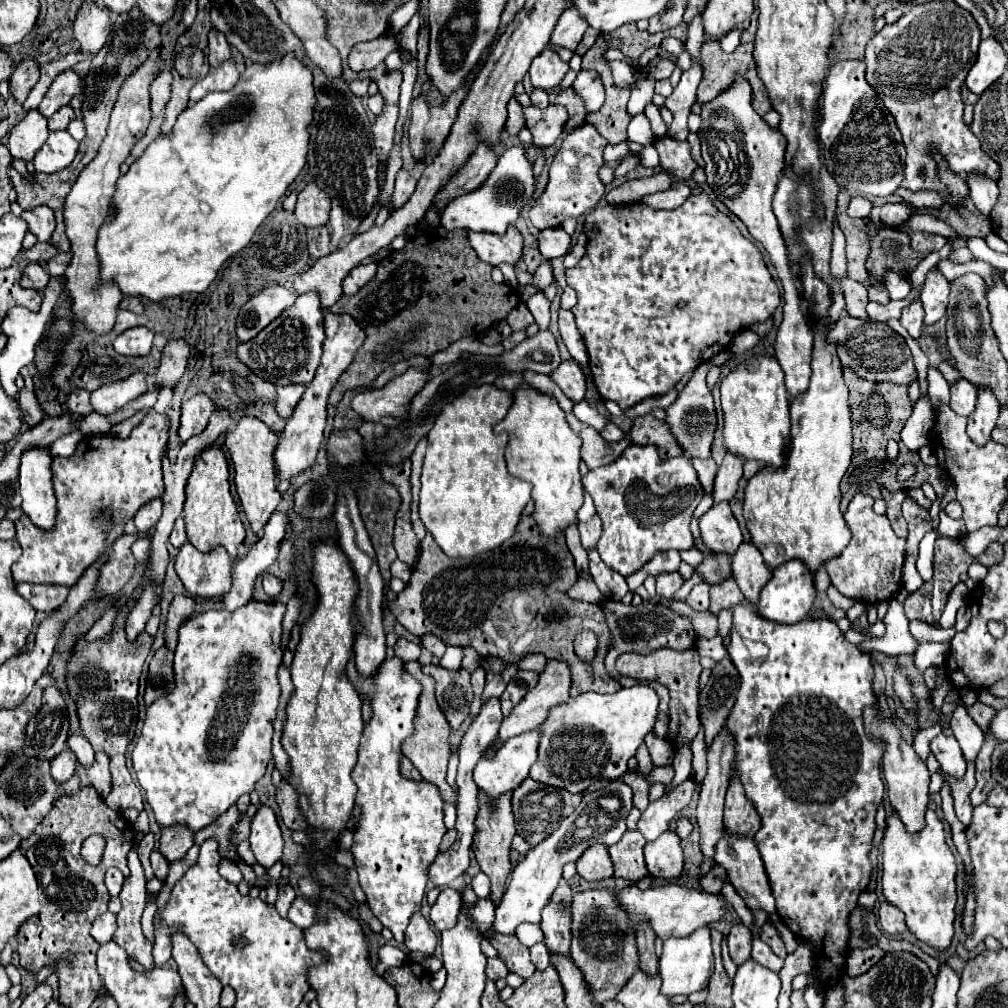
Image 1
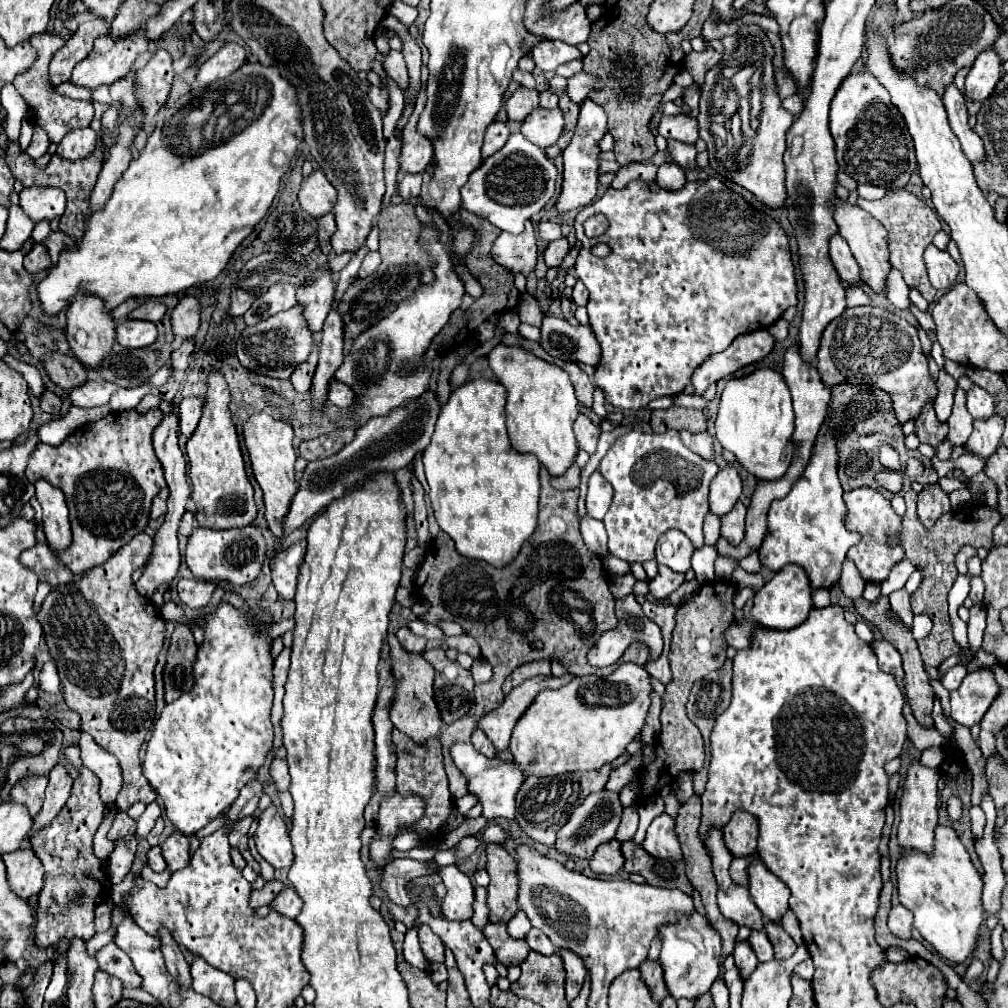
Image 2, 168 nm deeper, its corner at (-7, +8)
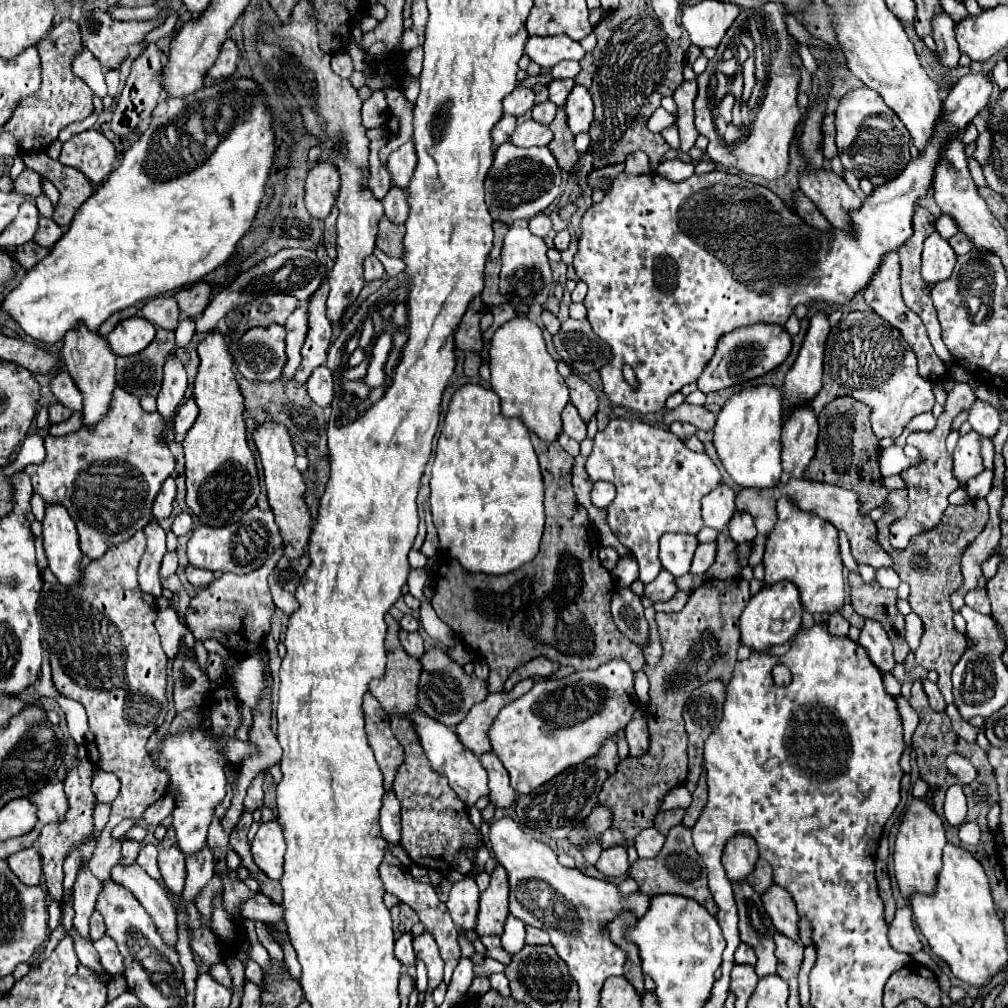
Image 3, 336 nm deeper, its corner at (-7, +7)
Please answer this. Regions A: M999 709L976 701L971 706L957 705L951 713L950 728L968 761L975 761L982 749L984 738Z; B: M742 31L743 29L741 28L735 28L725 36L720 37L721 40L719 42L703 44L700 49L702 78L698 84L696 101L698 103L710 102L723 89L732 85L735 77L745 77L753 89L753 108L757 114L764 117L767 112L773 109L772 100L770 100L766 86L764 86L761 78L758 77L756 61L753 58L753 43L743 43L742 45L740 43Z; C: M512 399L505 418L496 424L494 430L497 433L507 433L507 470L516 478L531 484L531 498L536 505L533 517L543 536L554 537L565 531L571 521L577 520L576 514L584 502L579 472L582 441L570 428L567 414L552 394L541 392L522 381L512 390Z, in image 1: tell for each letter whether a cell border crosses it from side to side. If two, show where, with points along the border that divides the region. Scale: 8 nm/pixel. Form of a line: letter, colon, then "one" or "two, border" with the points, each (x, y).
A: two, border (966, 707), (965, 710), (971, 719), (986, 734)
B: two, border (719, 42), (720, 47), (728, 53), (740, 45)
C: one

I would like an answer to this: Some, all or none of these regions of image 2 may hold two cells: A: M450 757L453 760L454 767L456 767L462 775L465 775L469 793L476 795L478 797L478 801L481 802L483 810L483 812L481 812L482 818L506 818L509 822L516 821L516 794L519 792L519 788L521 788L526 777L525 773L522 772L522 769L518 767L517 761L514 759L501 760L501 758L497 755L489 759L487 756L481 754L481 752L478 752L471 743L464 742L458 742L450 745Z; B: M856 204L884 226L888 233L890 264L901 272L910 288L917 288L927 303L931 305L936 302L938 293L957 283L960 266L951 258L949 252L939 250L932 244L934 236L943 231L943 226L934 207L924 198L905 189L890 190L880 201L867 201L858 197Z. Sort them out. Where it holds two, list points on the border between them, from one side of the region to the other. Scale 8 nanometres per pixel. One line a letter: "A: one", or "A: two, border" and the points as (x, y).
A: one
B: two, border (931, 242), (924, 250), (922, 257), (928, 281), (937, 293)

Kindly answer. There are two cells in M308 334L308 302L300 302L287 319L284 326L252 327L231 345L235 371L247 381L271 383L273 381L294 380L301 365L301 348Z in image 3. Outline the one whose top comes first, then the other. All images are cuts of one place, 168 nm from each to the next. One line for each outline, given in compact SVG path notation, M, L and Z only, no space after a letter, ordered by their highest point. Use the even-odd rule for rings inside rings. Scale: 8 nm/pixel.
M300 302L285 322L285 362L284 372L280 380L292 381L299 365L301 365L301 348L308 334L308 302Z
M285 326L252 327L231 345L235 371L247 381L271 383L284 372Z

